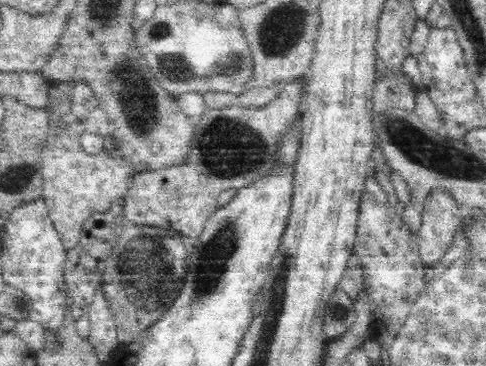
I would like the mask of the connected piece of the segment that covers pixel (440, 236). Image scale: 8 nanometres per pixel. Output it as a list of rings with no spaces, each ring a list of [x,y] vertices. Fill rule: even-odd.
[[[439,190],[428,194],[418,229],[419,260],[423,268],[433,267],[449,250],[455,228],[465,219],[465,211],[447,193]]]

